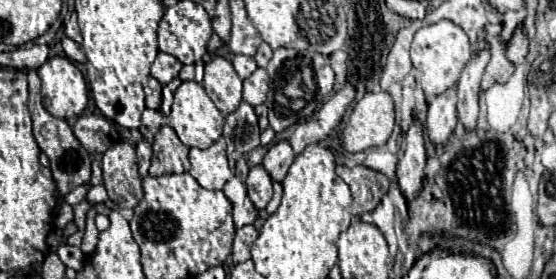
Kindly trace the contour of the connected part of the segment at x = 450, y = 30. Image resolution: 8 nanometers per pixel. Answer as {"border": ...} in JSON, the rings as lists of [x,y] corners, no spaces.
{"border":[[[440,20],[436,24],[420,28],[414,34],[410,54],[412,54],[412,64],[422,72],[420,84],[424,88],[424,94],[428,100],[432,100],[434,96],[438,96],[440,92],[446,92],[450,86],[458,82],[464,64],[472,56],[472,44],[466,32],[458,24],[454,24],[452,20]]]}

